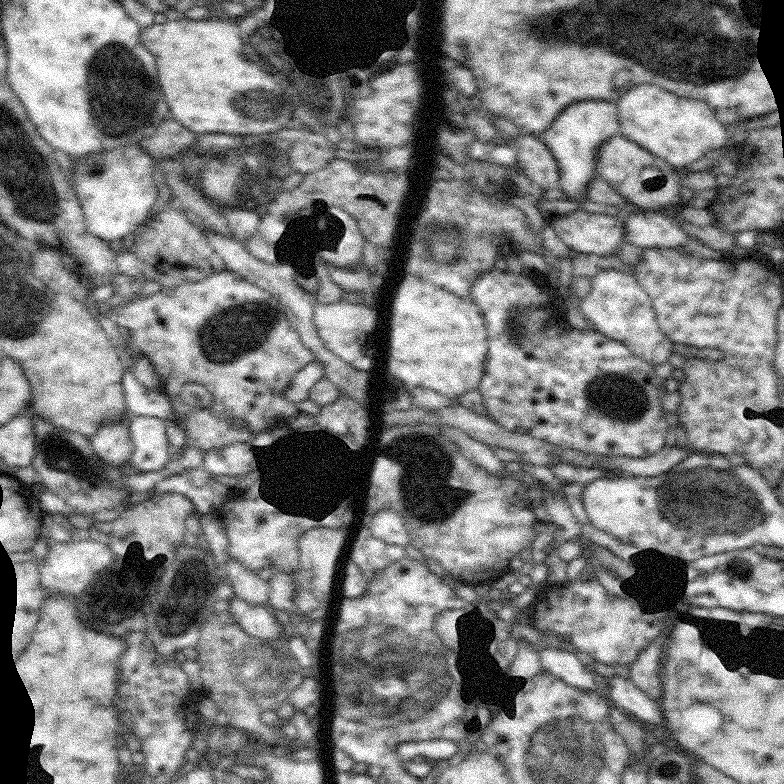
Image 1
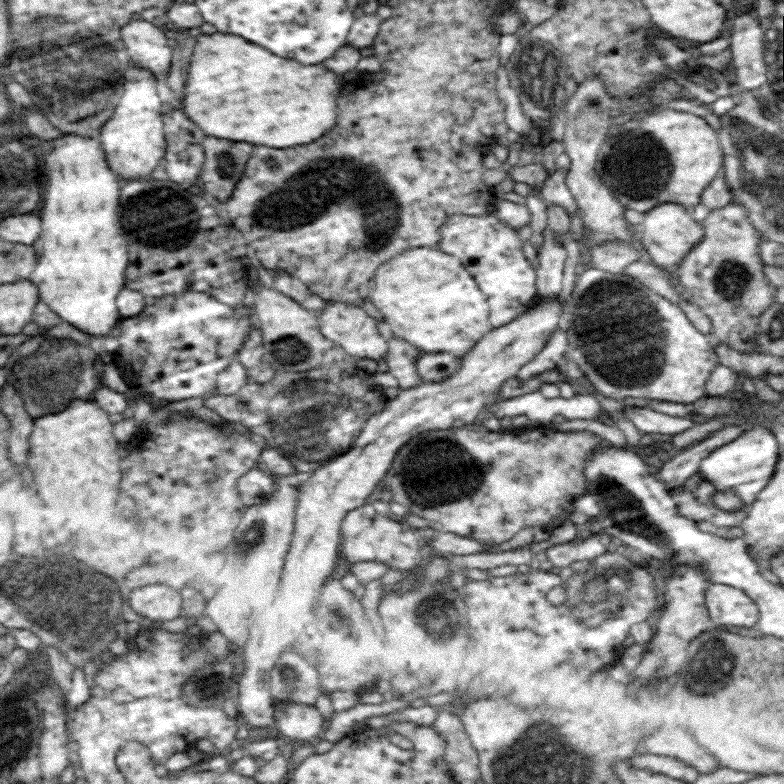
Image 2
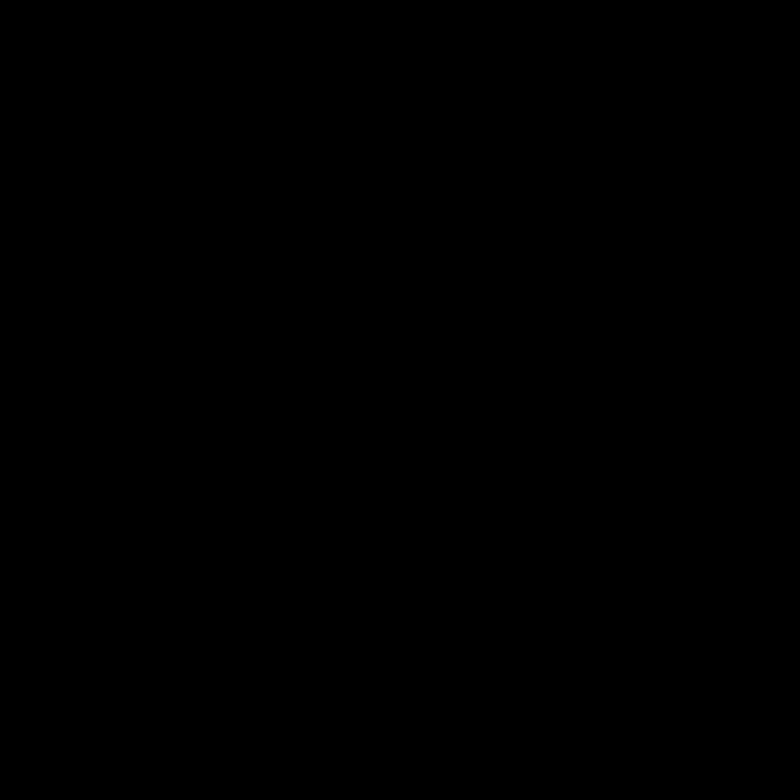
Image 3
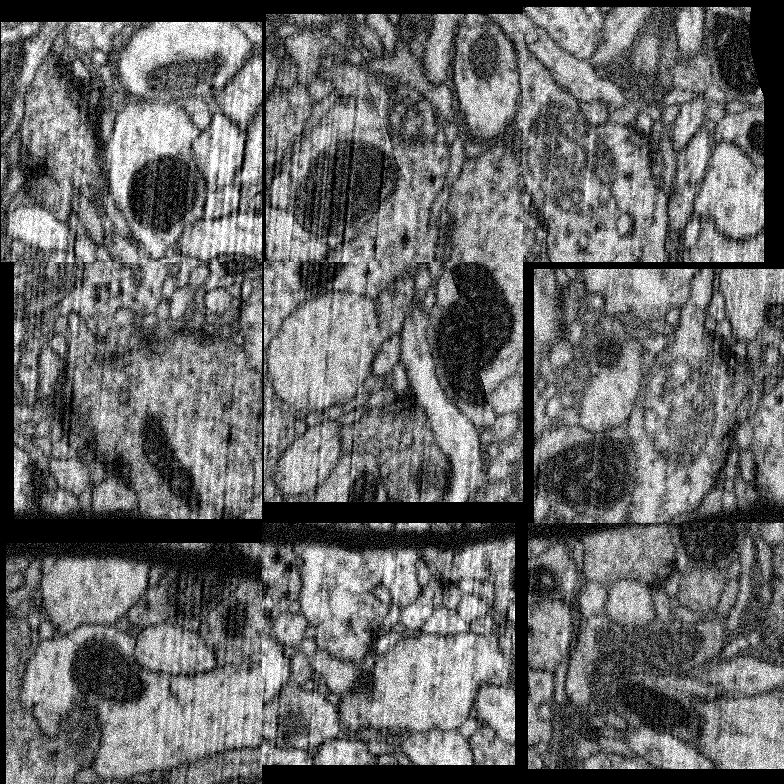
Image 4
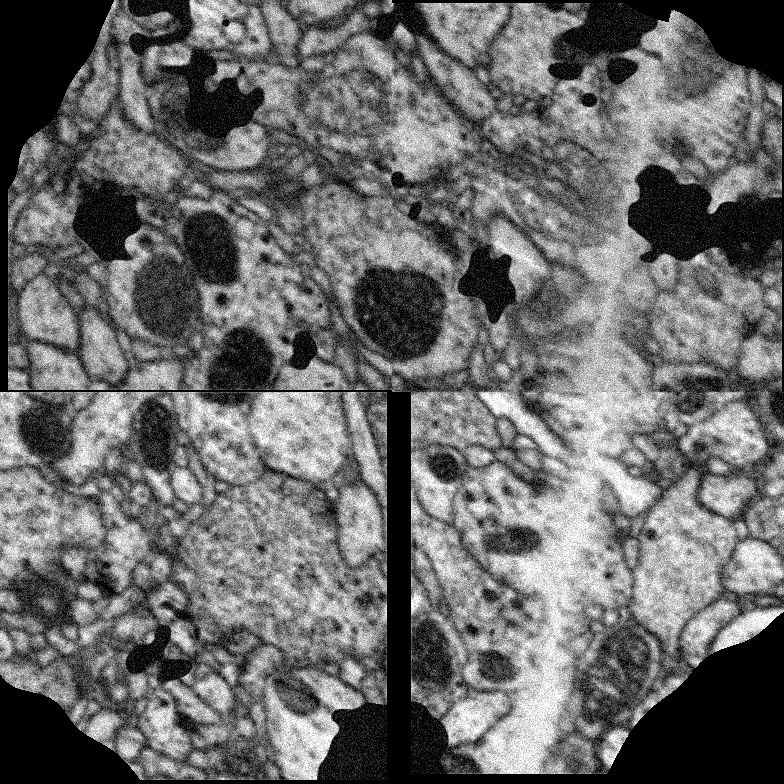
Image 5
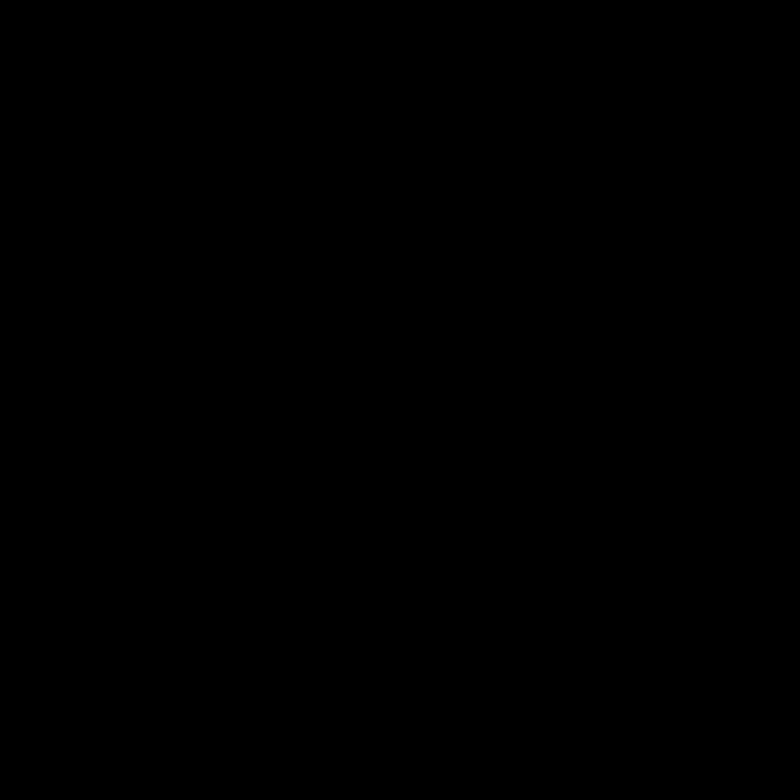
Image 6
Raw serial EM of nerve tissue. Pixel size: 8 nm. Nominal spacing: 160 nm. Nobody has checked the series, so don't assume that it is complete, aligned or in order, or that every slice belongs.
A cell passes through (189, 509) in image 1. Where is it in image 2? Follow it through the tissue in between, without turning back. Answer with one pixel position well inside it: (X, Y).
(117, 560)

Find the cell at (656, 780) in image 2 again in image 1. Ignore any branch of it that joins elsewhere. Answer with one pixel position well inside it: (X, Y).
(557, 740)

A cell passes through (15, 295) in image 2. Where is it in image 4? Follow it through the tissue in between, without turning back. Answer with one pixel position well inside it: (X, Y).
(337, 755)

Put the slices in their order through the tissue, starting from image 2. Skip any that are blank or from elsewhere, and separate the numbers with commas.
2, 4, 5, 1

